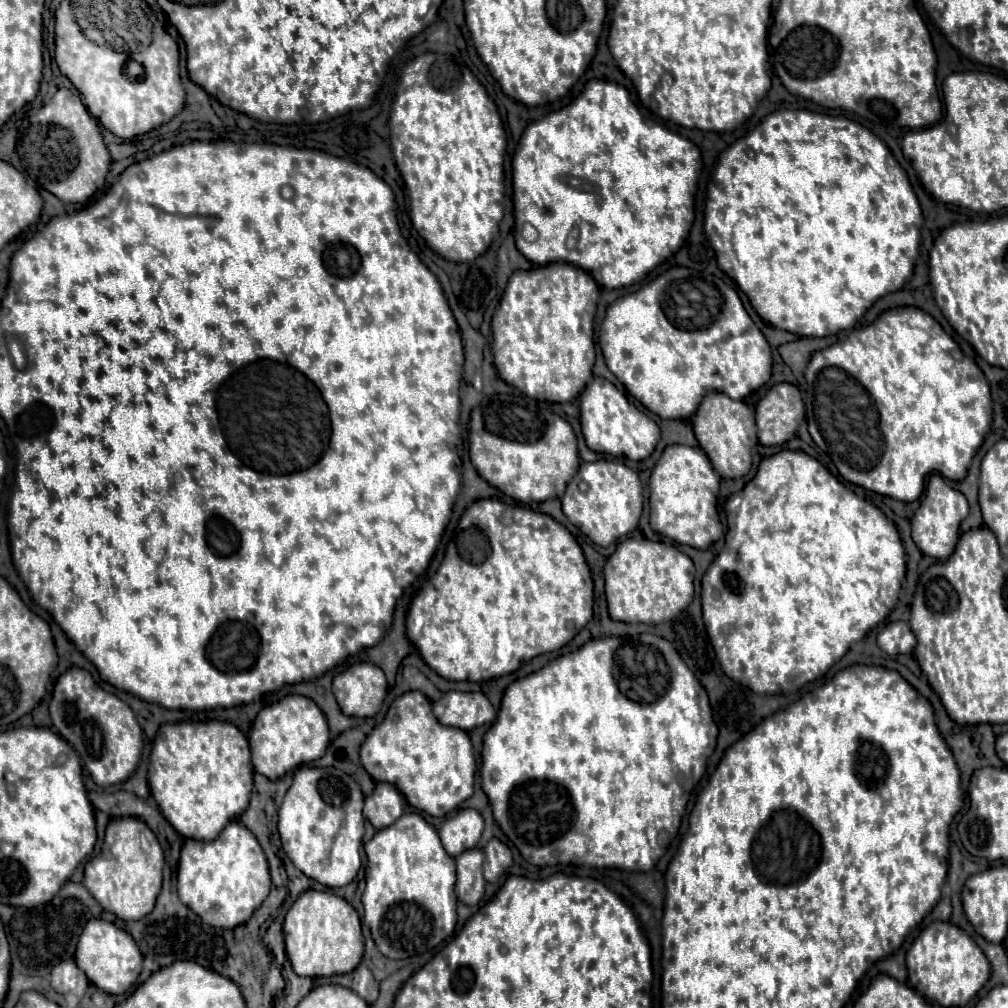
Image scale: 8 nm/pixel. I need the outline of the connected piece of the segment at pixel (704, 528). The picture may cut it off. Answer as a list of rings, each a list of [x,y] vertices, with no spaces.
[[[684,444],[666,446],[666,450],[662,452],[650,476],[650,526],[652,530],[676,544],[686,544],[686,546],[700,548],[700,550],[708,548],[724,532],[720,516],[718,516],[718,508],[716,508],[718,488],[720,488],[720,476],[714,472],[712,464],[708,462],[706,454],[700,448],[692,448]]]

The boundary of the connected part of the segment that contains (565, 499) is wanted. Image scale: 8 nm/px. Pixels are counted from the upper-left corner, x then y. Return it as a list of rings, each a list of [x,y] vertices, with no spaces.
[[[596,460],[580,464],[578,474],[562,496],[562,512],[594,544],[606,548],[638,526],[642,502],[642,482],[632,468],[618,460]]]

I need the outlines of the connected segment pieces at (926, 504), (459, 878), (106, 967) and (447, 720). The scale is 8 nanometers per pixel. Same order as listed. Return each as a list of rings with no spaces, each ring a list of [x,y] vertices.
[[[934,474],[928,480],[926,496],[924,496],[920,508],[912,516],[912,540],[922,550],[922,554],[932,556],[936,560],[946,560],[956,548],[956,542],[960,538],[960,534],[958,534],[960,522],[966,516],[968,516],[968,502],[966,502],[964,494],[950,488],[942,476]]]
[[[472,848],[470,852],[462,852],[462,856],[456,858],[456,896],[460,902],[474,906],[484,896],[486,880],[482,876],[482,864],[484,864],[484,852],[480,848]]]
[[[100,918],[90,920],[82,930],[74,960],[78,968],[82,968],[82,972],[88,976],[88,980],[108,994],[124,994],[138,980],[142,970],[142,954],[132,936]]]
[[[446,692],[434,702],[434,716],[444,726],[472,730],[496,718],[496,710],[482,692]]]

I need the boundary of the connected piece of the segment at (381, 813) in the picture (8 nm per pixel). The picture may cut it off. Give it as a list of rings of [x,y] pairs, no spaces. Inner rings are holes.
[[[386,782],[376,784],[374,792],[366,796],[364,816],[376,830],[382,830],[394,824],[404,814],[404,796]]]

